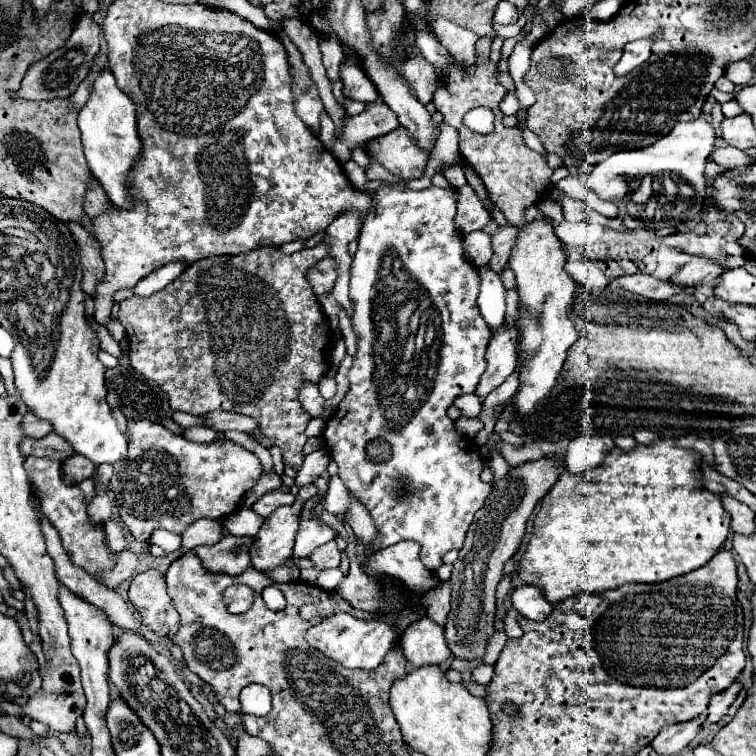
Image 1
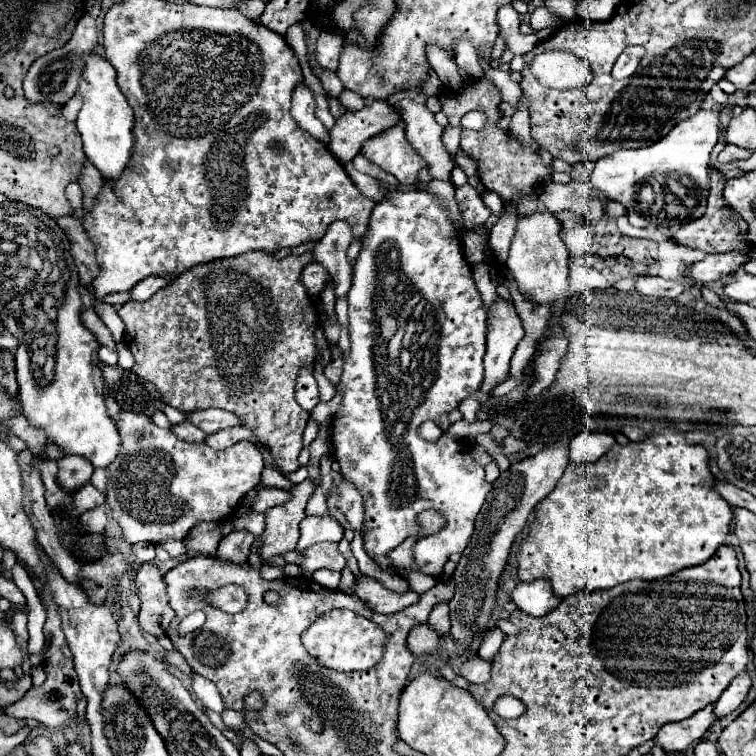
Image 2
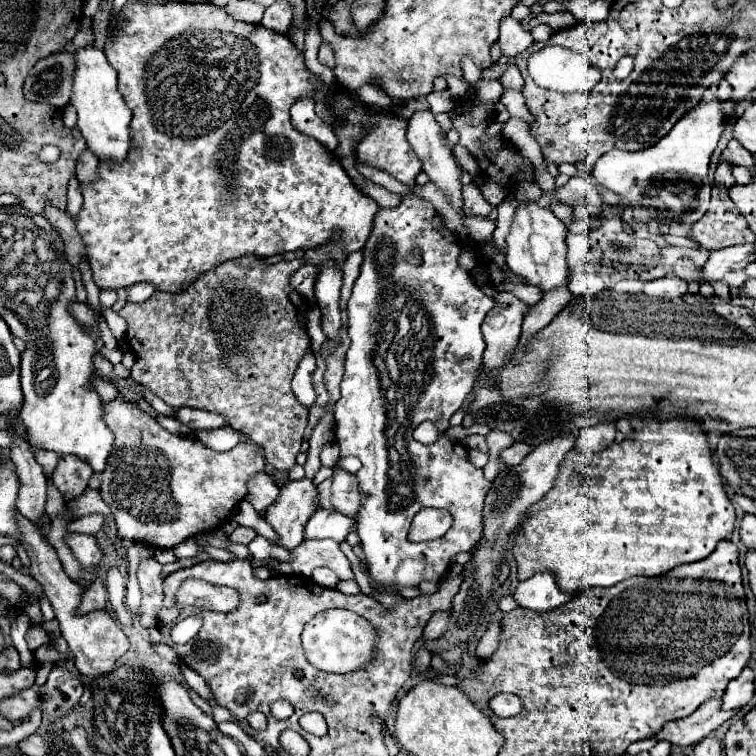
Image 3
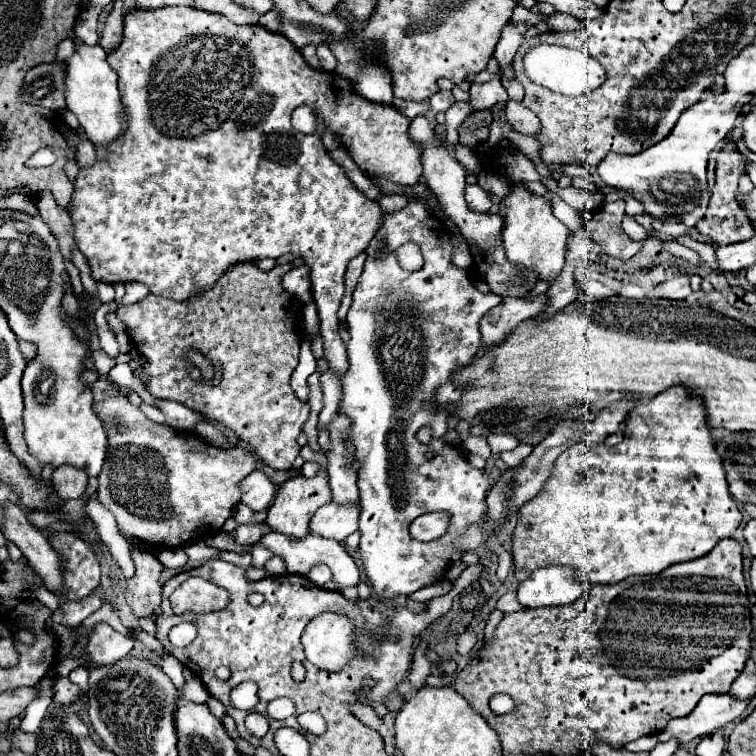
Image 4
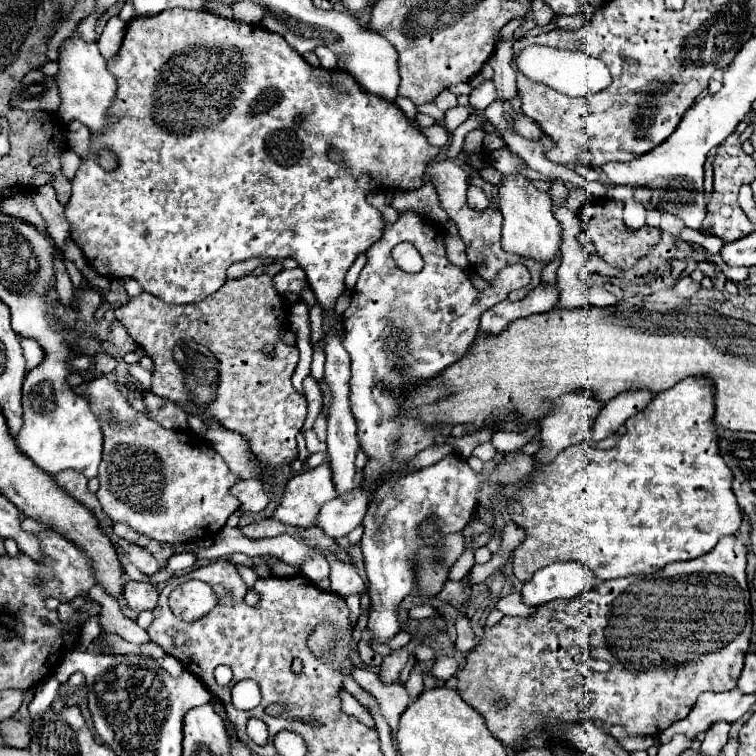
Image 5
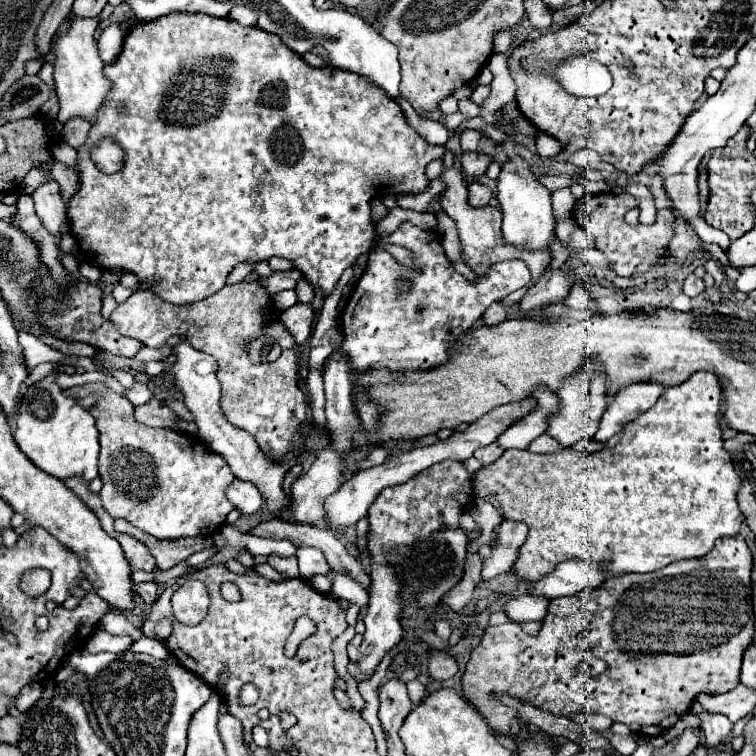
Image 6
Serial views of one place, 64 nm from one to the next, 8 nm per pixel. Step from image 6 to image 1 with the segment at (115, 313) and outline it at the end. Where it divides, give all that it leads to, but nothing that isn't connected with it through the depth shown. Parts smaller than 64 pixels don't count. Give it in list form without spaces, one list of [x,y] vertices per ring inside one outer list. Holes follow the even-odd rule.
[[[322,242],[314,248],[306,248],[306,250],[290,254],[290,256],[282,254],[280,248],[270,248],[270,246],[256,248],[252,252],[238,254],[238,256],[212,256],[212,258],[204,258],[204,260],[198,260],[198,262],[190,264],[174,282],[170,282],[160,292],[154,292],[148,298],[132,296],[132,298],[120,302],[120,312],[118,314],[120,314],[122,326],[126,328],[126,340],[130,344],[128,354],[130,354],[130,360],[132,360],[132,368],[136,372],[140,372],[142,376],[146,376],[148,380],[154,380],[164,390],[172,410],[188,412],[188,414],[194,414],[194,416],[200,416],[200,414],[206,414],[206,412],[212,412],[212,410],[230,410],[230,412],[240,412],[240,414],[246,414],[246,416],[254,418],[258,422],[260,434],[274,440],[274,446],[278,446],[282,450],[284,464],[288,464],[292,470],[300,470],[300,466],[304,462],[302,448],[308,440],[304,430],[306,430],[306,424],[310,422],[310,416],[308,416],[308,412],[304,412],[304,408],[298,402],[298,390],[300,390],[304,380],[318,382],[326,374],[326,370],[330,366],[328,364],[328,352],[334,346],[330,328],[328,328],[326,318],[322,314],[322,308],[316,302],[312,286],[306,280],[306,270],[312,268],[318,260],[322,260],[326,256],[328,256],[328,248]]]

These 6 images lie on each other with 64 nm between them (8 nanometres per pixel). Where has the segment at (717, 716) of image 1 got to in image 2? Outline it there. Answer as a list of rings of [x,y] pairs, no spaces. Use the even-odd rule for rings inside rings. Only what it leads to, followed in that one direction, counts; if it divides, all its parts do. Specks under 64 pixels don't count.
[[[744,670],[744,672],[738,674],[738,676],[732,680],[732,684],[722,692],[720,700],[716,702],[716,710],[714,710],[716,716],[718,716],[718,718],[720,718],[720,716],[724,718],[724,716],[728,716],[730,712],[734,712],[734,710],[746,700],[750,686],[752,686],[750,674]]]

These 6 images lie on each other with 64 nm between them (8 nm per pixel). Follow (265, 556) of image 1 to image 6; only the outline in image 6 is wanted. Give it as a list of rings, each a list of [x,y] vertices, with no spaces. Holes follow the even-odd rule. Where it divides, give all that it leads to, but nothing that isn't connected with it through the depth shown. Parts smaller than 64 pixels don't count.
[[[330,448],[320,450],[310,470],[292,484],[292,494],[290,494],[292,504],[288,508],[286,518],[302,524],[318,524],[324,518],[324,498],[342,486],[342,480],[340,480],[340,476],[344,476],[342,472],[344,472],[344,464],[340,464],[340,456],[336,456],[336,452],[332,452]]]

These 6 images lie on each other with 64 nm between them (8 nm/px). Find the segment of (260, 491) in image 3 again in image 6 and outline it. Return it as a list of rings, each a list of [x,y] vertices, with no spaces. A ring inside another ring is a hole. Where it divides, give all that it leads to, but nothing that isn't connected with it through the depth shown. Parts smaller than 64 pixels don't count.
[[[234,478],[234,482],[226,488],[226,496],[240,514],[254,514],[264,504],[264,498],[258,488],[240,478]]]

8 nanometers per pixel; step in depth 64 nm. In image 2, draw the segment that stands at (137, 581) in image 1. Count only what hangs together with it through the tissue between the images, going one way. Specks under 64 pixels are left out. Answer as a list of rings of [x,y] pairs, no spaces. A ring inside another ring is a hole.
[[[144,562],[136,574],[136,586],[142,598],[138,622],[152,636],[160,636],[172,624],[176,612],[168,604],[164,576],[154,562]]]

